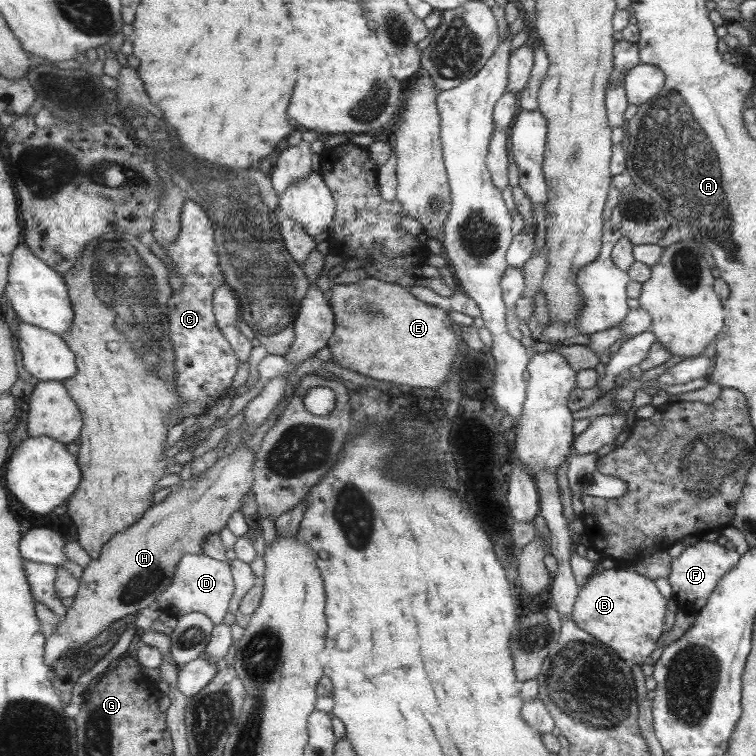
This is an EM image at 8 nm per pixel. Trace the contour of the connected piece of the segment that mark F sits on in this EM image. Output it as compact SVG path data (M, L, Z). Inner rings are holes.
M696 541L692 545L687 545L679 556L671 559L667 576L677 611L690 615L699 613L718 587L721 578L738 564L738 560L739 554L735 554L733 548L728 550L715 541Z

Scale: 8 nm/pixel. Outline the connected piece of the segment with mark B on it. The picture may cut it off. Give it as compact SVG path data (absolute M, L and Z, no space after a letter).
M612 567L611 569L598 569L591 576L590 581L580 588L572 606L570 618L587 634L599 639L604 646L610 647L618 658L631 665L641 666L645 663L645 658L651 654L651 650L655 648L655 640L661 636L663 614L665 614L665 600L657 592L651 579L637 574L632 568L623 570Z

